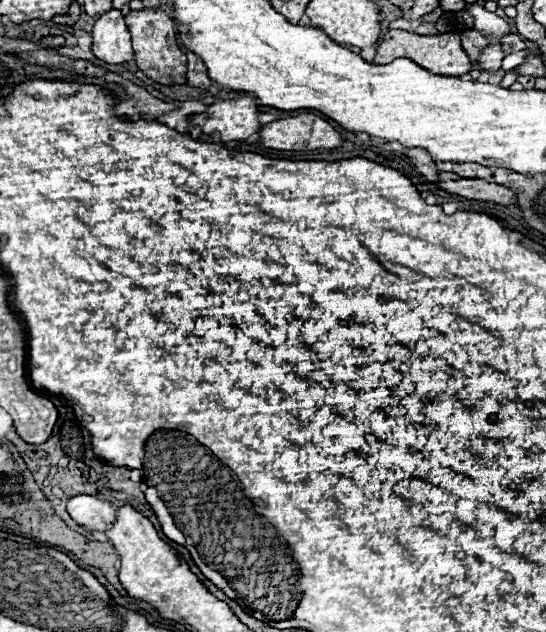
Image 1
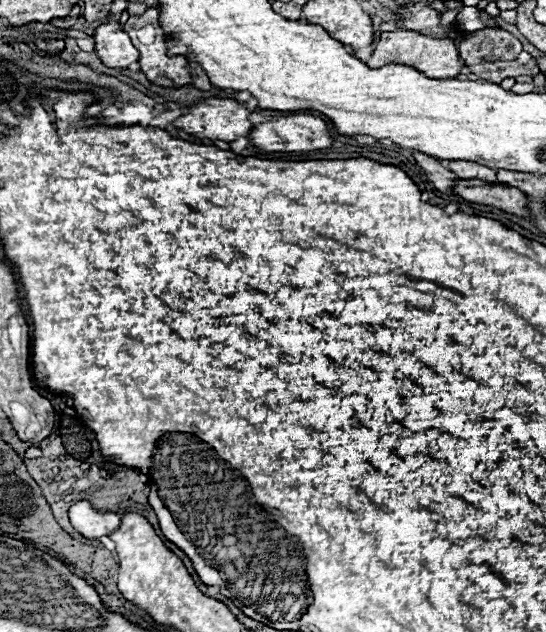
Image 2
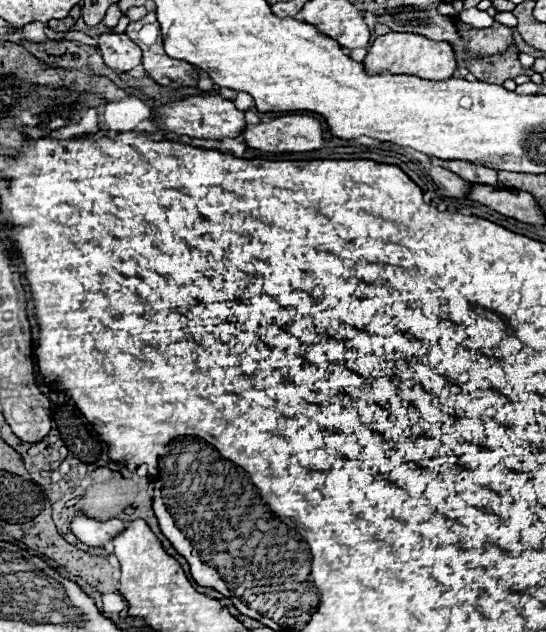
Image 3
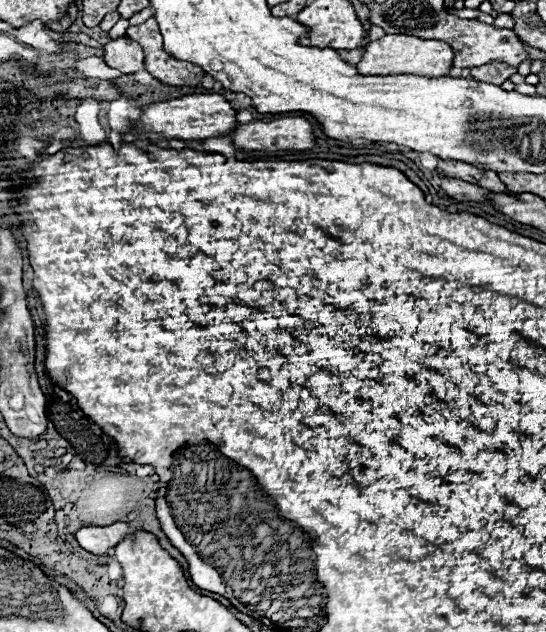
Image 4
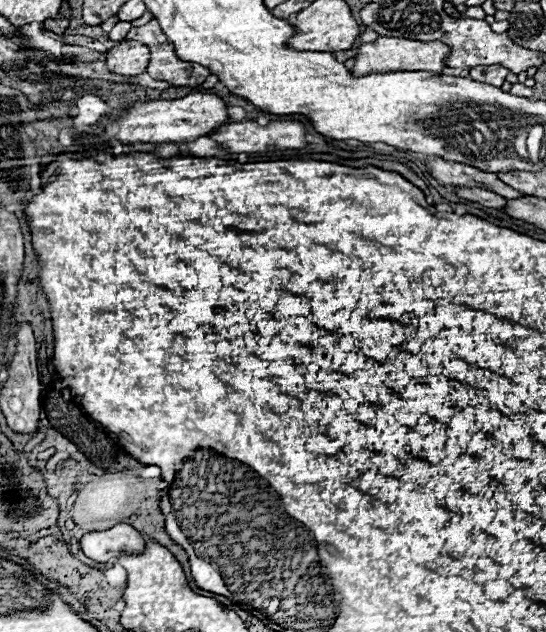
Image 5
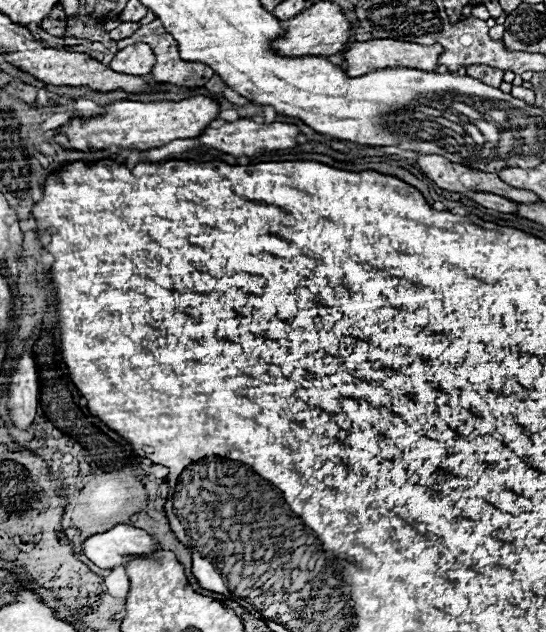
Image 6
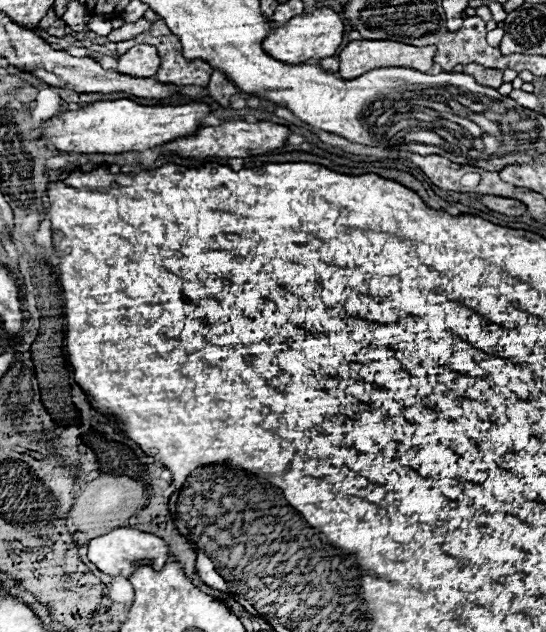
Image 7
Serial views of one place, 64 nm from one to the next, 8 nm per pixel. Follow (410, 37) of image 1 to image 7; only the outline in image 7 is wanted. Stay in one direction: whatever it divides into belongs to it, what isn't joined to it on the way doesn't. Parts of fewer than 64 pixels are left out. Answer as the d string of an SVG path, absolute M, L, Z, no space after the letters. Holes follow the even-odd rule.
M354 40L340 52L340 70L338 74L342 78L354 78L362 76L362 72L370 72L374 68L388 68L388 66L406 66L420 72L430 72L434 66L434 54L436 46L410 46L402 42L392 40Z

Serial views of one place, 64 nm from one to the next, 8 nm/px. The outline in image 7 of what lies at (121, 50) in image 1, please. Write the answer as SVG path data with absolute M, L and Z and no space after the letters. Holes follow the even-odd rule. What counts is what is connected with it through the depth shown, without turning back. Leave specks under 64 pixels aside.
M138 44L126 50L122 56L118 56L116 72L138 78L154 78L158 68L160 68L160 58L156 54L156 48L148 44Z

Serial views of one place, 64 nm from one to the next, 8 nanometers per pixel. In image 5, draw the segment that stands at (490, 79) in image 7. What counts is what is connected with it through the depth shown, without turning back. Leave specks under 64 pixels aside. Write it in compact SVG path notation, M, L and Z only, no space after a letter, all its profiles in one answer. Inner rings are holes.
M494 64L494 66L476 66L476 68L470 68L470 78L478 80L478 82L492 84L492 86L502 86L502 82L506 80L508 72L510 70L502 68L500 64Z

